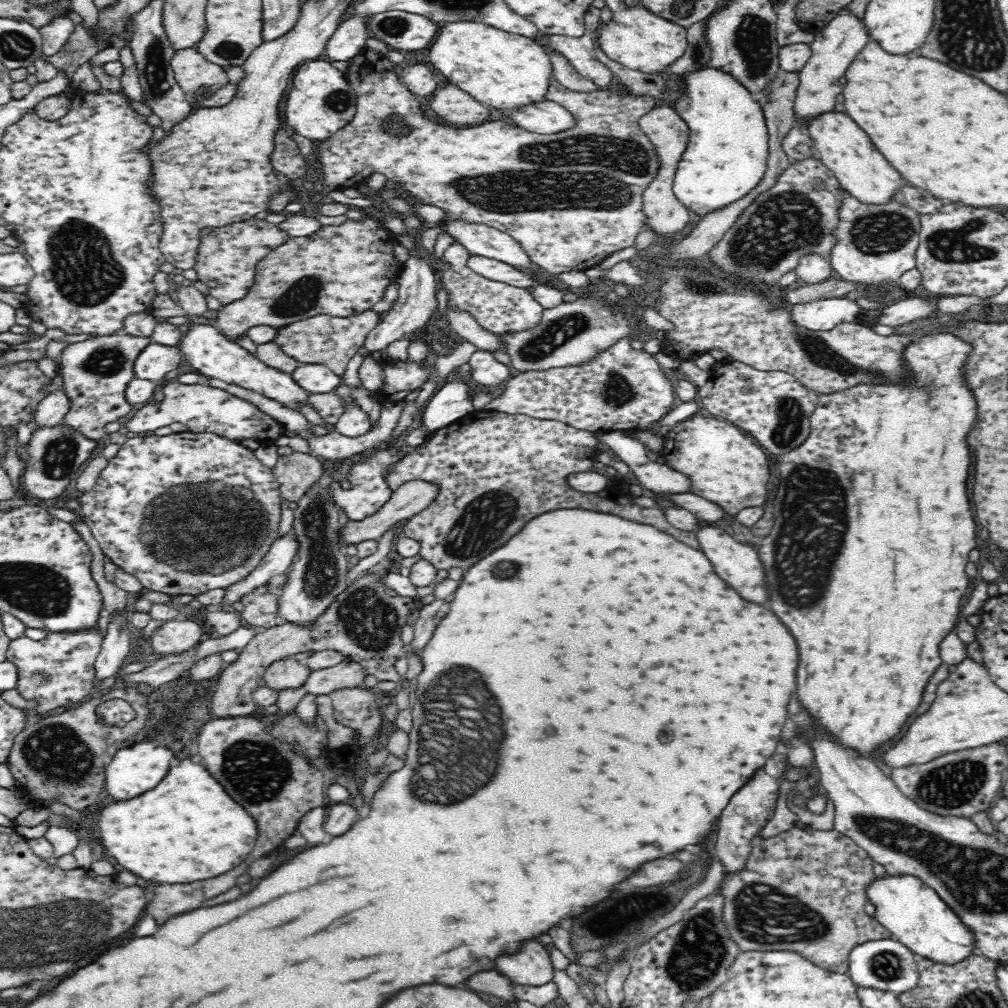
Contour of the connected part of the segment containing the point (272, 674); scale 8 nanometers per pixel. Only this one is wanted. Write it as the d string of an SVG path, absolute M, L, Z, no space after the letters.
M290 657L272 662L264 672L263 679L266 686L272 690L284 690L284 688L298 688L302 686L310 674L309 668L302 662Z

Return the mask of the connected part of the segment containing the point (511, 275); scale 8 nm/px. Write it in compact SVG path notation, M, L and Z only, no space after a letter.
M470 255L467 265L484 278L504 282L518 288L528 289L538 282L537 278L530 272L518 270L505 262L485 256Z

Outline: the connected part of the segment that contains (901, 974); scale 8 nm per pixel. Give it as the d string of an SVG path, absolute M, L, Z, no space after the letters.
M894 938L884 940L869 940L852 948L849 954L850 978L858 987L870 987L872 989L890 991L900 994L906 992L918 984L920 971L917 965L916 954L900 941Z

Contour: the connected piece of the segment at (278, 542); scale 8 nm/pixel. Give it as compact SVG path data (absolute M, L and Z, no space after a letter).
M292 531L285 536L276 537L268 552L263 555L260 564L240 582L226 588L226 595L219 607L224 608L226 604L230 609L233 603L240 602L252 590L280 578L290 569L296 554L298 554L298 539Z

